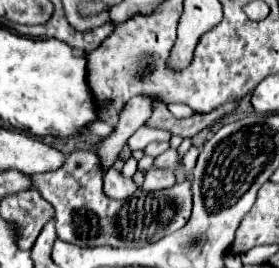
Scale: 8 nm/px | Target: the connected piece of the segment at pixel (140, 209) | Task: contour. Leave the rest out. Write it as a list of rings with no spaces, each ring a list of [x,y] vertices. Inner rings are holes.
[[[92,151],[68,153],[60,169],[32,175],[32,183],[56,211],[54,221],[58,237],[80,247],[144,247],[146,243],[156,243],[184,227],[192,211],[192,191],[188,179],[164,191],[140,191],[134,197],[128,197],[128,201],[104,197],[98,157]]]

